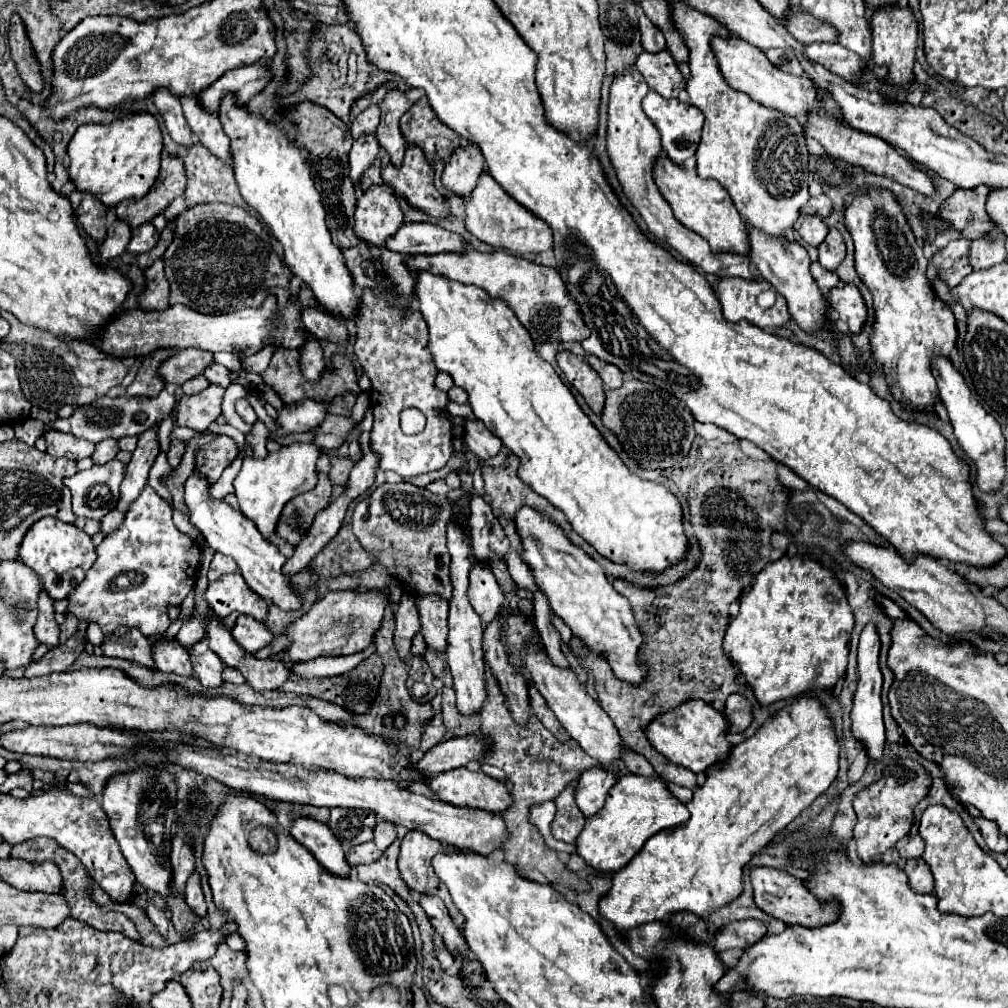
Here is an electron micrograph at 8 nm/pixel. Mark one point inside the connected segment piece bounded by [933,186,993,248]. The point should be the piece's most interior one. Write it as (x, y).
(965, 209)

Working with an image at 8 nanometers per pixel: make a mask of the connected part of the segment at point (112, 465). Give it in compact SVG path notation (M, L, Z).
M117 458L103 466L93 466L63 478L63 484L73 494L73 512L79 520L101 520L117 506L119 484L125 474L125 464Z

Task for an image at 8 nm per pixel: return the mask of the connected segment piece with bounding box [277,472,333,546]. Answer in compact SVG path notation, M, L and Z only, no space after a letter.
M319 472L317 486L309 492L295 496L283 508L283 514L281 514L279 526L277 526L277 536L285 538L289 544L295 546L295 542L299 542L303 530L307 530L307 526L311 526L315 514L321 512L331 502L331 494L333 494L333 484L331 484L329 476Z

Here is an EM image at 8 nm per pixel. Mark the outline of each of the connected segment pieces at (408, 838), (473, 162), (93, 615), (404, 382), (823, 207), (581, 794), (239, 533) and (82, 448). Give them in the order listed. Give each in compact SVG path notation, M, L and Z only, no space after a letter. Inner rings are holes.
M413 830L413 832L407 832L405 838L401 840L401 854L399 854L397 866L399 866L401 878L405 880L411 892L439 896L445 902L451 918L457 920L459 910L451 902L451 896L445 884L437 878L437 874L431 868L431 858L437 852L449 852L449 850L451 848L443 846L439 840L433 840L427 834Z
M465 142L449 158L449 164L443 170L443 184L459 196L469 196L477 186L477 180L485 168L485 158L477 144Z
M147 486L137 498L137 502L129 506L125 522L115 532L107 534L105 540L95 548L97 560L87 572L87 578L69 596L69 612L77 618L97 620L103 634L107 634L107 630L117 630L121 626L137 626L145 636L163 636L165 630L171 626L167 608L181 606L181 602L193 590L201 558L201 550L195 546L195 542L175 528L171 514L171 504L159 498L159 494L151 486Z
M365 288L361 294L363 314L359 316L359 322L355 324L357 326L355 356L363 368L363 374L369 376L371 386L373 386L369 392L369 398L371 398L371 410L375 414L375 424L371 430L369 446L375 454L379 454L379 466L383 470L395 470L399 476L409 478L409 476L441 470L451 460L451 456L453 456L453 418L447 410L447 404L451 400L445 392L435 388L437 370L435 370L435 364L431 362L431 354L427 354L427 324L423 322L423 316L413 306L409 306L409 308L397 306L399 298L393 298L393 304L389 304L389 300L379 294L383 290L385 288L377 288L377 290ZM405 408L417 408L427 416L427 426L423 432L419 432L415 436L403 434L403 430L399 426L399 414Z
M821 194L817 198L811 198L807 202L807 206L803 206L803 214L819 214L819 216L827 218L831 214L831 208L833 208L831 198L827 198L825 194Z
M591 768L581 774L575 788L575 802L585 818L593 816L603 808L607 792L615 784L615 780L615 774L603 768Z
M193 470L193 474L185 480L183 488L185 488L183 498L185 498L185 504L189 508L189 522L203 534L205 542L215 552L231 556L237 562L247 586L253 592L257 592L259 596L263 596L271 602L275 602L283 610L297 610L301 606L301 600L293 594L293 590L289 586L289 580L281 574L281 566L285 562L285 556L281 556L279 550L271 542L267 542L259 534L255 524L251 520L247 520L239 510L235 510L233 506L229 506L223 500L213 498L211 492L209 492L211 484L201 472Z
M47 430L45 432L45 440L47 440L47 452L51 452L51 456L55 458L71 458L71 460L79 460L79 458L89 458L93 444L87 440L81 440L73 434L65 434L59 430Z

